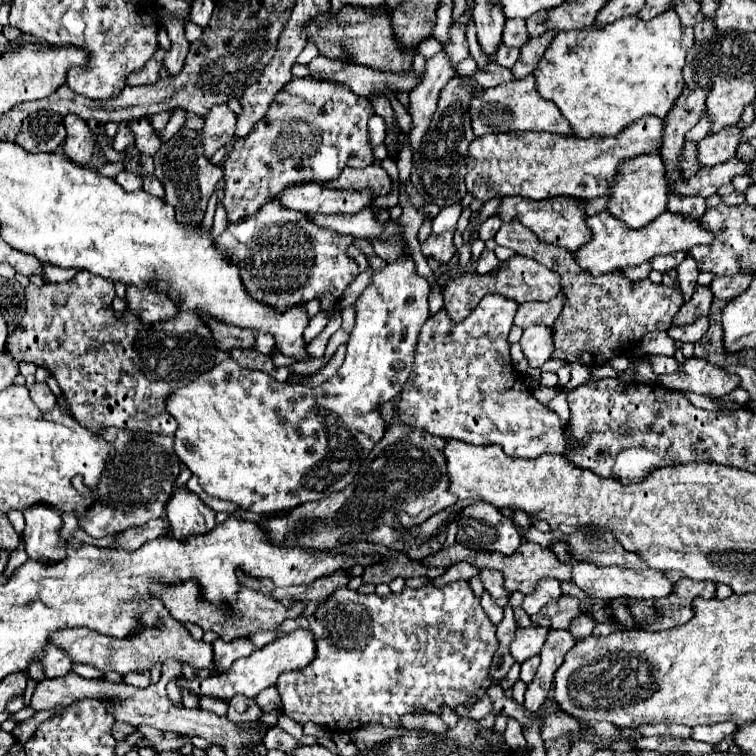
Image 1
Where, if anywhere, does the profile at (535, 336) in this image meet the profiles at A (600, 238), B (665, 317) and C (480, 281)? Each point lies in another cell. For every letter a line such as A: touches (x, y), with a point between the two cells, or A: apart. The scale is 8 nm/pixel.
A: apart
B: touches (551, 341)
C: apart

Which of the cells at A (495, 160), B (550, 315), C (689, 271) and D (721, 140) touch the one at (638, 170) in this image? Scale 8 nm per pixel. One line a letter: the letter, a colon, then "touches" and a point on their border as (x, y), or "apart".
A: touches (627, 161)
B: apart
C: apart
D: apart

